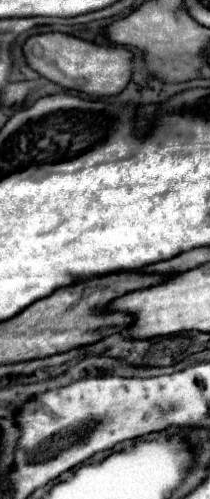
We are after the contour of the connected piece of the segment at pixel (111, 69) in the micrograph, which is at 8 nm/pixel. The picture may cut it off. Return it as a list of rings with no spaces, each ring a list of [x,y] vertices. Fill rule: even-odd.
[[[36,34],[24,44],[24,56],[40,76],[56,82],[62,88],[92,94],[92,96],[114,96],[120,94],[132,78],[134,54],[122,46],[102,46],[68,34]]]

